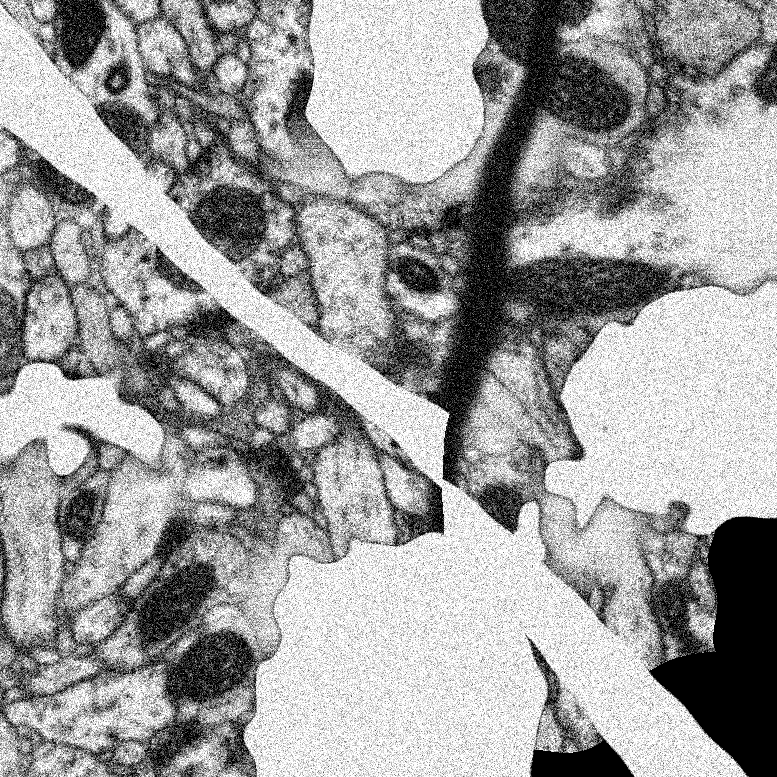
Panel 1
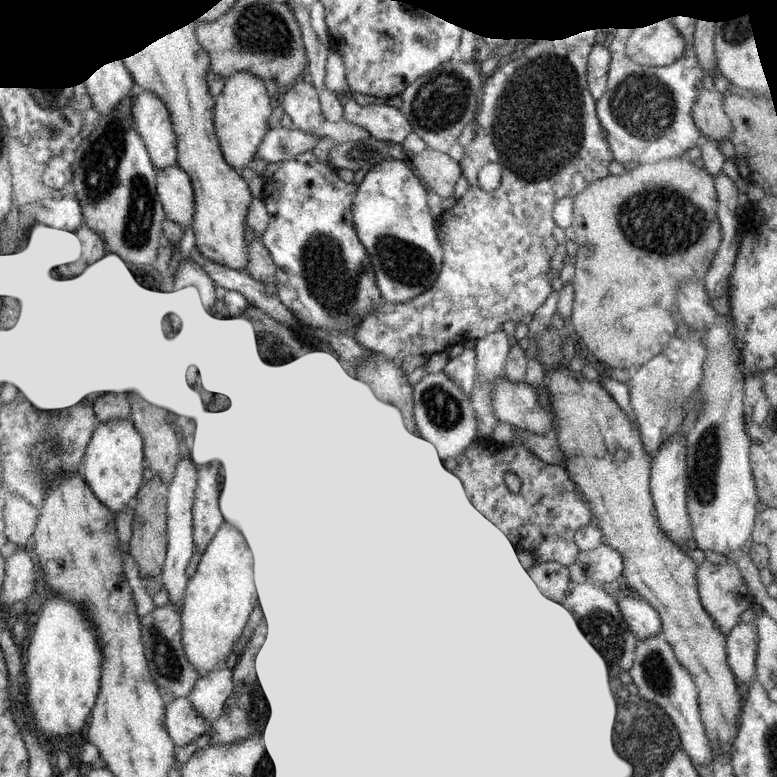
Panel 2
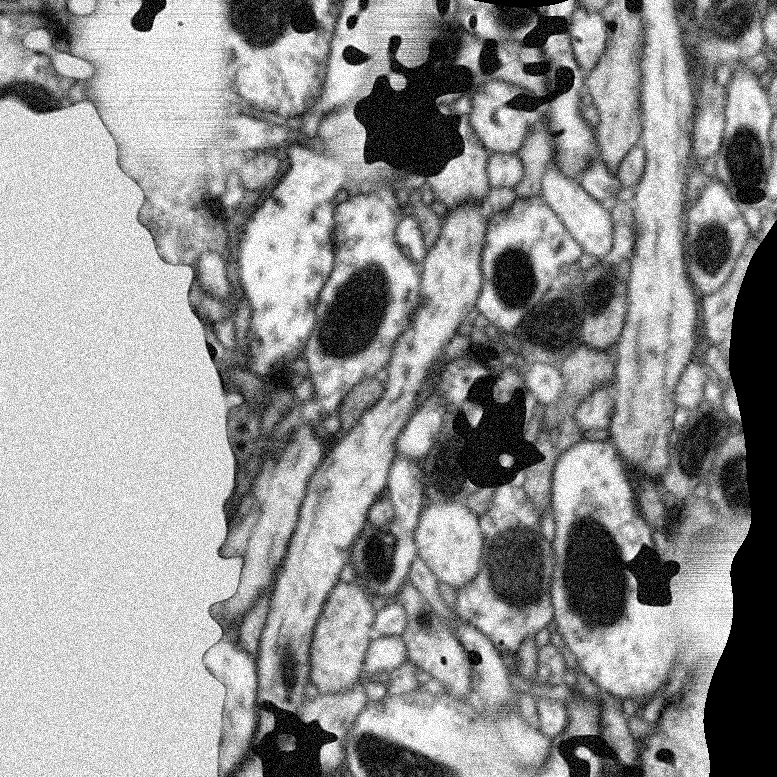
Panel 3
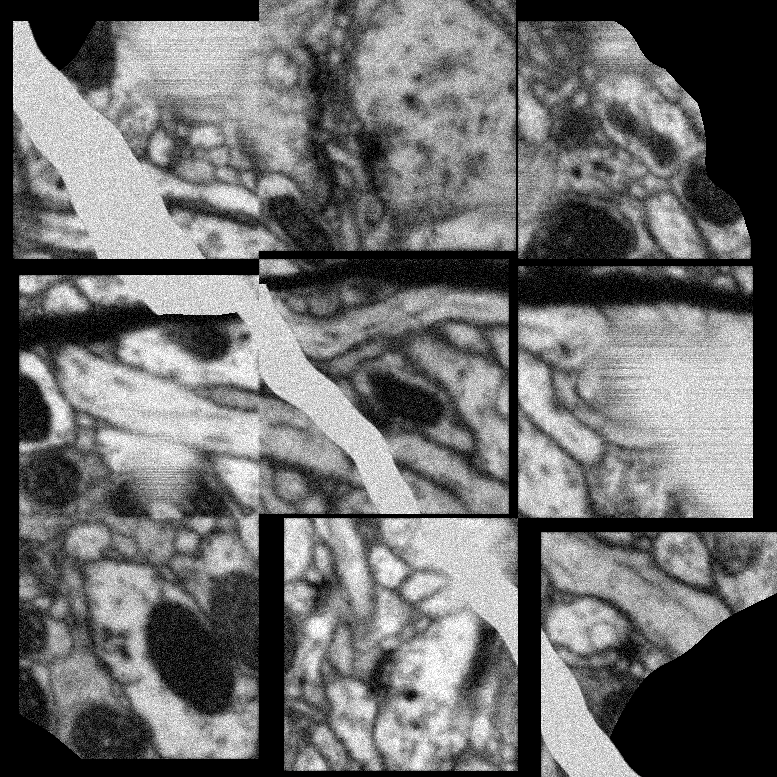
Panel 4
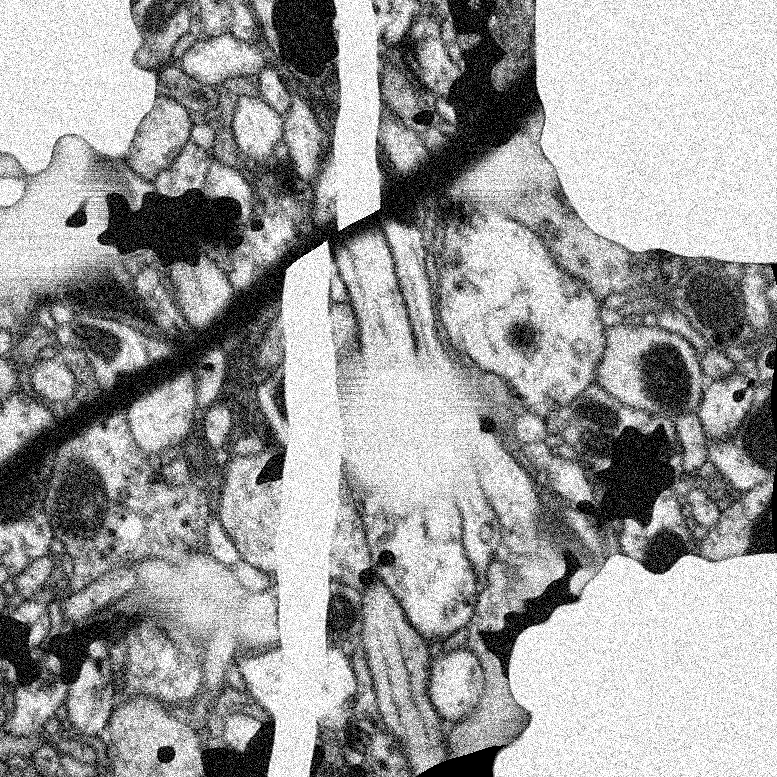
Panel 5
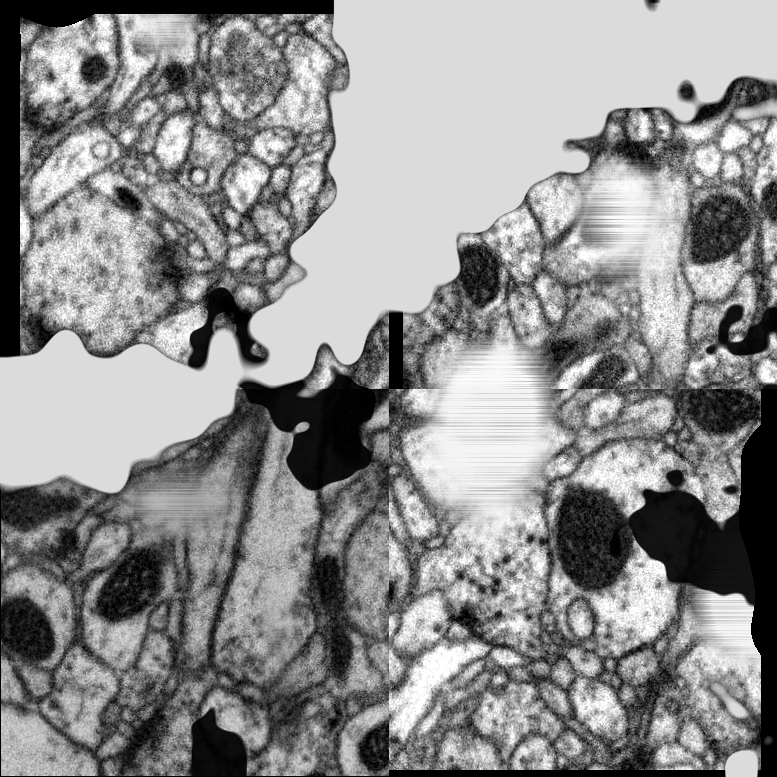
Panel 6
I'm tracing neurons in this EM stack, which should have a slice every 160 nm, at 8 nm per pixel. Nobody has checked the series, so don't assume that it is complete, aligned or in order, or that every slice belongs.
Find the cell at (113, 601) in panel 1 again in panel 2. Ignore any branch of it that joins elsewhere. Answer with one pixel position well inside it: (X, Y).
(183, 726)

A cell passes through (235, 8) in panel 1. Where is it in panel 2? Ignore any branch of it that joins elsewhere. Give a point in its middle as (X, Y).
(280, 143)

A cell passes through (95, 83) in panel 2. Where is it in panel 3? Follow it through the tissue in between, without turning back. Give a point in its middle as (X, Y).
(589, 34)

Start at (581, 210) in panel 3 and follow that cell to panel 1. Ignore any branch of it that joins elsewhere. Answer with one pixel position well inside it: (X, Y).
(0, 152)

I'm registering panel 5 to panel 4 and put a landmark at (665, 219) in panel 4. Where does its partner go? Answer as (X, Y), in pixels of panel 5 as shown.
(725, 425)

